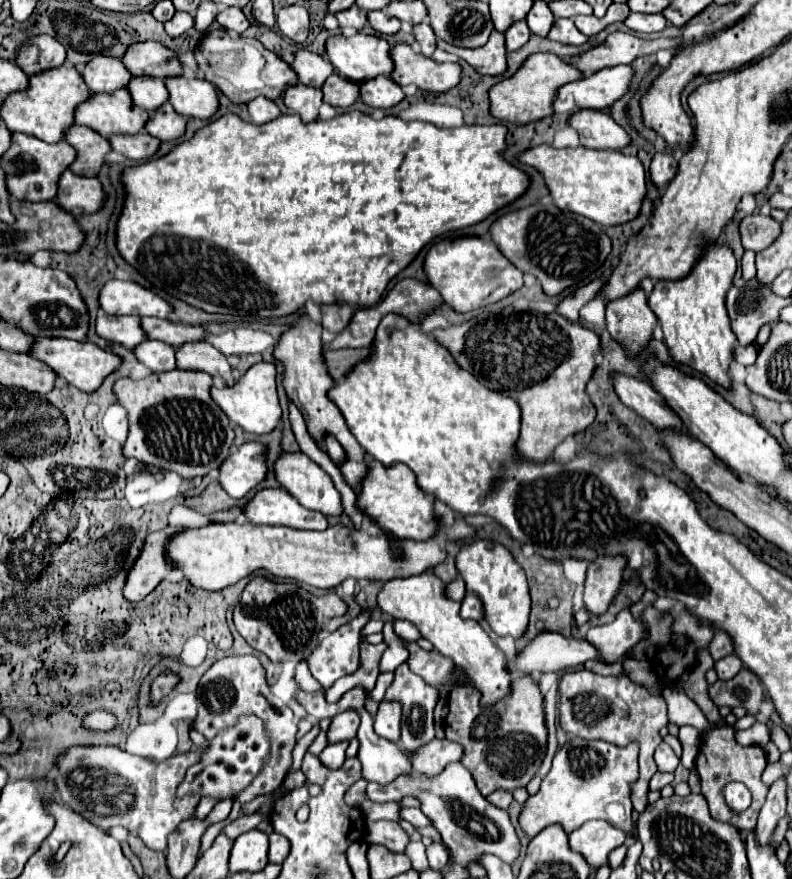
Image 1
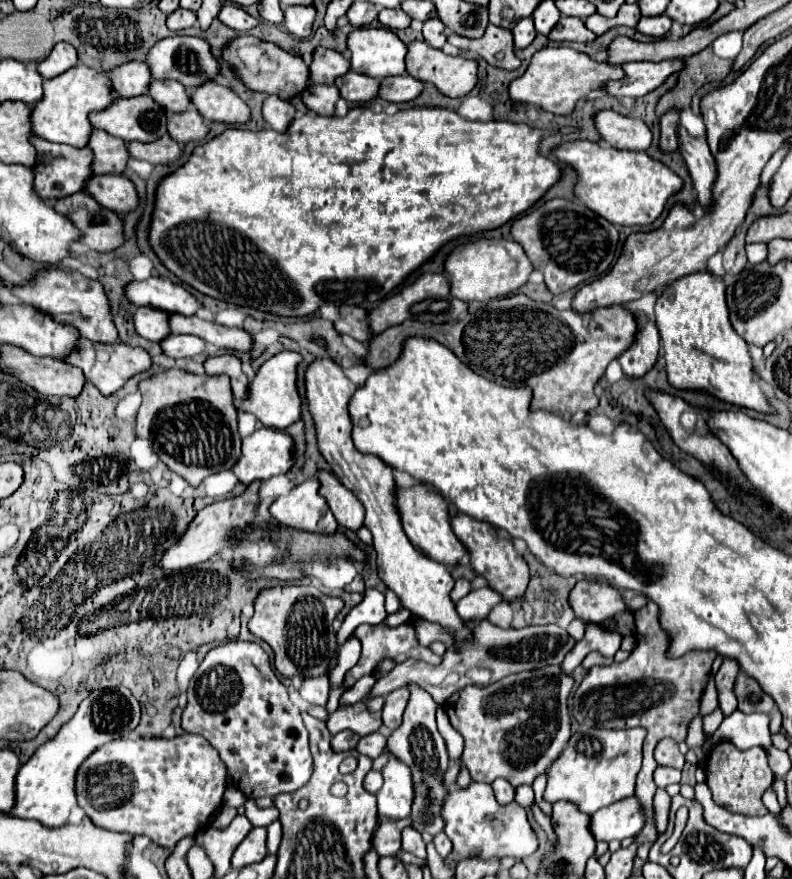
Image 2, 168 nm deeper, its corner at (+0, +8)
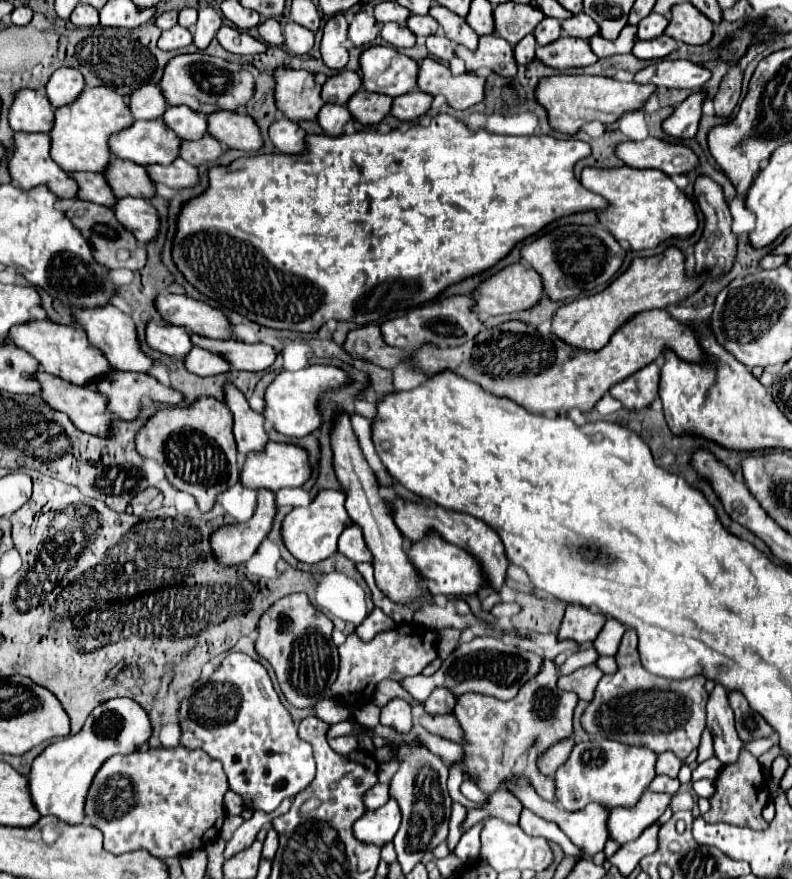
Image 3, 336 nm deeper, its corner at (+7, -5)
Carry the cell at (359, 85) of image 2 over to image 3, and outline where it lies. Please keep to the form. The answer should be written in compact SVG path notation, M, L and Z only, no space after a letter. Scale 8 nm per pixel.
M359 90L347 104L349 112L361 124L379 124L391 110L393 98Z

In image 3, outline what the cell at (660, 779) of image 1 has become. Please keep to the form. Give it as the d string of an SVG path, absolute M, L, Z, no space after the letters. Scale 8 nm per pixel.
M659 774L659 776L651 782L649 790L653 790L653 792L667 792L667 794L675 794L675 792L679 790L679 780L677 780L677 778L669 778L669 776Z

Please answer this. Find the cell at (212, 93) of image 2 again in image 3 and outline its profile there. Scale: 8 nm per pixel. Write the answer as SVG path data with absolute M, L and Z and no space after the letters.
M215 112L209 116L209 134L227 148L257 152L263 148L263 138L255 120L239 112Z

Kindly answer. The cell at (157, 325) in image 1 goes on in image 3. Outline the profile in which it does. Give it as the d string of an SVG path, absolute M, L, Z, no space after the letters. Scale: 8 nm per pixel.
M193 334L191 338L193 338L195 346L201 346L205 350L225 356L225 360L235 370L249 370L249 372L267 370L279 354L273 346L263 344L263 342L247 344L247 342L239 342L239 340L209 340L209 338L201 338L197 334Z

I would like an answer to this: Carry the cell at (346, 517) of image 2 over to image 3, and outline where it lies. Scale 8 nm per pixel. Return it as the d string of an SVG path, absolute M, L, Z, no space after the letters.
M357 524L343 530L343 534L339 538L339 552L345 554L353 564L359 564L359 562L373 564L373 554L369 552L363 532Z

